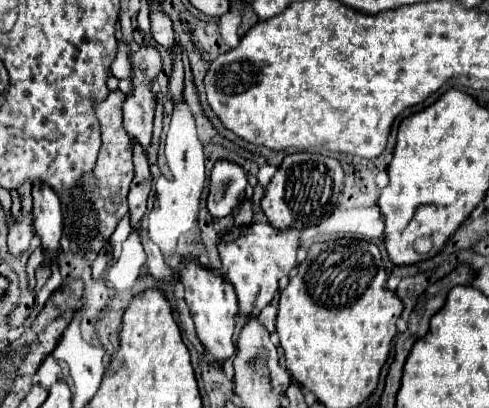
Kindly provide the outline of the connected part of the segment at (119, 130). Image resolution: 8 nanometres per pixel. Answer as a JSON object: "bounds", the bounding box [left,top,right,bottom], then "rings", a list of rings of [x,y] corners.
{"bounds":[61,89,133,255],"rings":[[[117,89],[107,95],[103,103],[95,105],[97,119],[101,123],[101,149],[91,175],[83,175],[79,185],[71,189],[71,203],[63,209],[63,237],[61,249],[83,255],[87,251],[99,251],[115,231],[117,223],[129,211],[127,191],[133,179],[133,151],[131,137],[123,129],[123,101],[125,95]]]}

